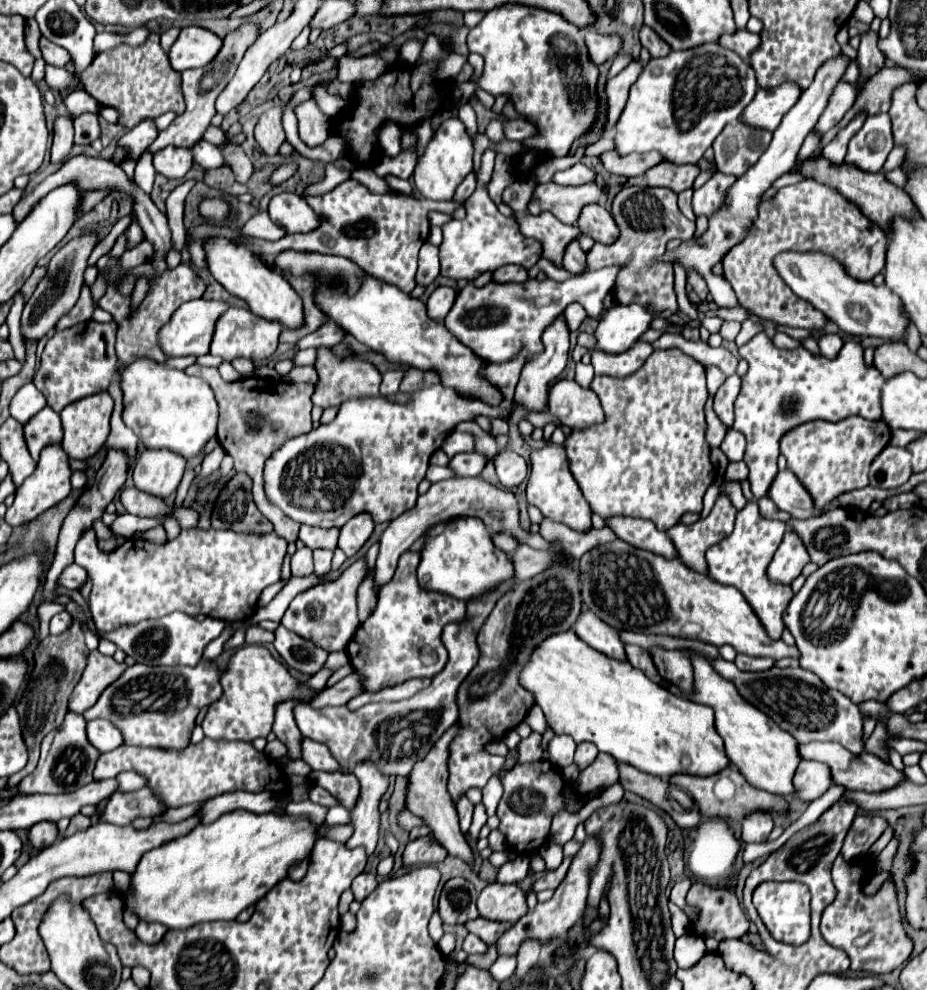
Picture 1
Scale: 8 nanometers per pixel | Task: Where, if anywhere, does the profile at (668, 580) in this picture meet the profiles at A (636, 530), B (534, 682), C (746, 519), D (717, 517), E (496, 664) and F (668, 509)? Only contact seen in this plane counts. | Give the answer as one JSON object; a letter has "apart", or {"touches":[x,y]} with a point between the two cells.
{"A":{"touches":[646,549]},"B":"apart","C":{"touches":[749,605]},"D":{"touches":[692,568]},"E":{"touches":[580,590]},"F":"apart"}

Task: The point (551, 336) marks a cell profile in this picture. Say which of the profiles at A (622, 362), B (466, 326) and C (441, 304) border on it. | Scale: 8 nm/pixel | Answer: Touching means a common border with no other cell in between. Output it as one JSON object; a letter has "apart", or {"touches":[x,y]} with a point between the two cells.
{"A":"apart","B":{"touches":[541,337]},"C":"apart"}

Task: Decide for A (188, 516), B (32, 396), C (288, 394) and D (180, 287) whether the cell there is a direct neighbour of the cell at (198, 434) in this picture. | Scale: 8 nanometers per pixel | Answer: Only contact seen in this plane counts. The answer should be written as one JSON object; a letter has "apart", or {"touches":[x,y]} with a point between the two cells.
{"A":"apart","B":"apart","C":{"touches":[212,393]},"D":{"touches":[142,358]}}

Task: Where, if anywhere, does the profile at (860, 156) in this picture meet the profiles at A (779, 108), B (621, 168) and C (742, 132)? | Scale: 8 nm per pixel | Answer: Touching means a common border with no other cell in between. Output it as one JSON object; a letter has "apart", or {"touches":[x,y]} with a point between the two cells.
{"A":"apart","B":"apart","C":"apart"}

